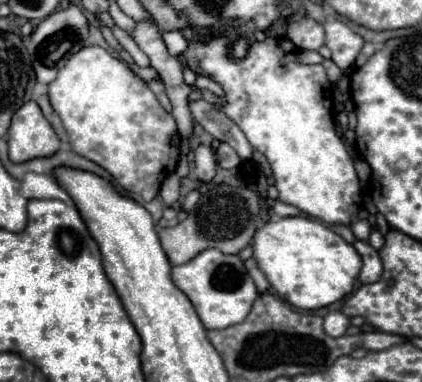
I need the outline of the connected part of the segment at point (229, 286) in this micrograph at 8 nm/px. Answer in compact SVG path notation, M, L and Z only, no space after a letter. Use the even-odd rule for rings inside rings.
M207 248L195 256L195 260L175 266L171 270L171 276L175 286L191 300L207 330L221 330L241 324L257 298L257 288L239 256L229 256L215 248Z

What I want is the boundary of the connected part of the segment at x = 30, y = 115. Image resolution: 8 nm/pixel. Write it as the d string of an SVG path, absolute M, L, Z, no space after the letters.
M27 102L15 112L7 142L9 158L15 164L33 158L49 158L59 150L59 138L35 102Z

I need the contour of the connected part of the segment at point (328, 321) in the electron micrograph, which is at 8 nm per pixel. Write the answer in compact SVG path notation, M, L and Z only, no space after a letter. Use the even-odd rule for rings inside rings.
M329 312L323 320L323 328L329 336L343 336L349 326L349 318L343 316L343 312Z

